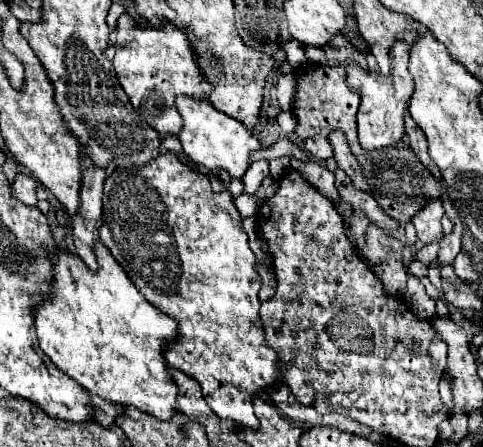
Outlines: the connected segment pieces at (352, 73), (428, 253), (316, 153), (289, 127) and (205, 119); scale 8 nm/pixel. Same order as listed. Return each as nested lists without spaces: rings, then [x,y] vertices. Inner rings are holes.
[[[347,63],[347,81],[353,89],[361,95],[361,107],[357,113],[357,131],[359,131],[359,143],[365,151],[391,147],[397,141],[403,139],[405,127],[403,127],[403,113],[407,109],[407,103],[411,99],[411,93],[397,93],[393,87],[393,77],[377,75],[377,73],[365,73],[357,65]]]
[[[433,241],[430,244],[425,245],[420,249],[416,255],[416,259],[424,263],[426,266],[437,265],[440,269],[440,263],[438,262],[438,252],[440,249],[440,242]]]
[[[313,135],[309,139],[305,139],[305,151],[315,157],[317,161],[325,161],[329,157],[333,157],[333,147],[329,143],[327,137],[321,137],[321,135]]]
[[[279,111],[277,113],[277,123],[279,123],[279,127],[289,135],[289,133],[293,133],[295,131],[295,117],[293,117],[293,113],[291,111]]]
[[[177,97],[175,105],[177,105],[179,115],[183,117],[183,129],[179,133],[179,139],[189,159],[211,169],[211,173],[217,177],[219,177],[219,171],[225,169],[231,177],[241,179],[249,167],[251,153],[259,149],[259,141],[253,135],[253,131],[247,129],[241,121],[217,111],[209,101]]]

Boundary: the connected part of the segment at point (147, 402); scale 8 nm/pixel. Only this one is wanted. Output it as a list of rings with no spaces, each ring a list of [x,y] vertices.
[[[101,241],[95,243],[95,255],[99,263],[97,273],[89,271],[77,255],[63,249],[51,257],[55,295],[35,309],[39,347],[57,369],[75,379],[89,393],[99,395],[101,399],[119,407],[137,407],[139,411],[155,415],[157,419],[171,419],[175,413],[179,413],[175,401],[179,389],[167,371],[163,353],[167,343],[171,343],[171,339],[177,335],[177,323],[175,319],[159,313],[147,299],[143,299],[143,295],[139,295],[137,287],[131,283],[131,279],[127,279],[127,273],[123,273],[119,263],[115,263],[113,255],[107,251],[107,247],[103,247]]]

